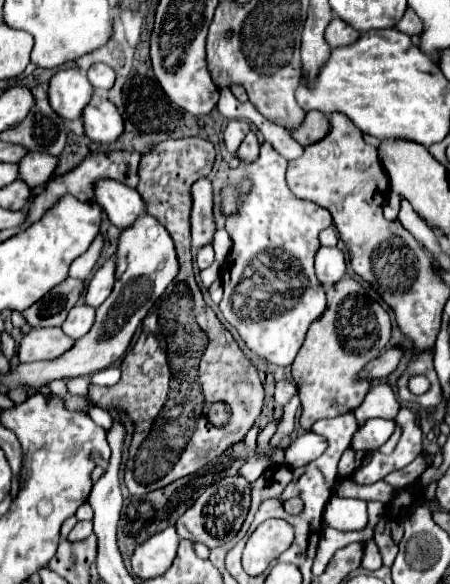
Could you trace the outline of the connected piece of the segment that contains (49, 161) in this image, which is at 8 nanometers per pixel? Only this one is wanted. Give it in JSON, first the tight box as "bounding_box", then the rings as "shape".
{"bounding_box":[18,153,58,187],"shape":[[[26,153],[18,165],[18,177],[30,187],[40,187],[44,185],[52,171],[56,169],[56,163],[58,159],[52,157],[52,155],[46,155],[46,153]]]}

